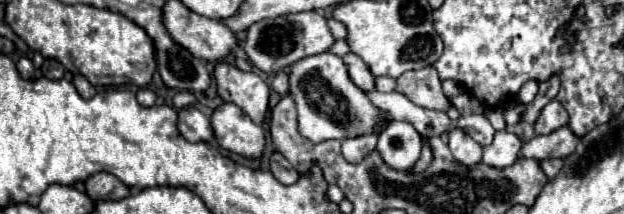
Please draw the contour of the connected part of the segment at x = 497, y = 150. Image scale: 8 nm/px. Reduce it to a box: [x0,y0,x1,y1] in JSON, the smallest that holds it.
[482,130,522,168]

